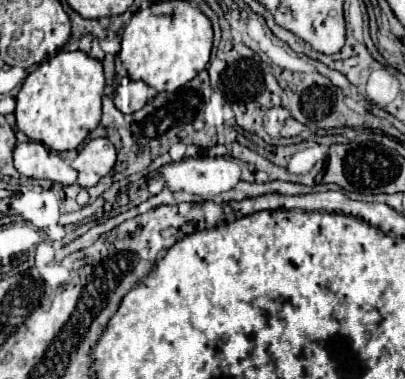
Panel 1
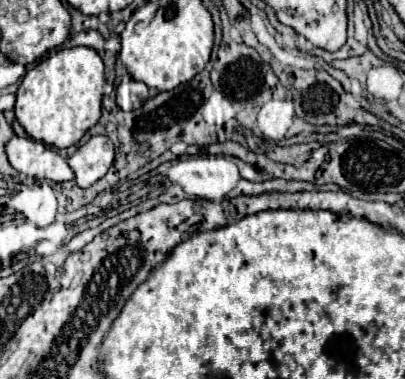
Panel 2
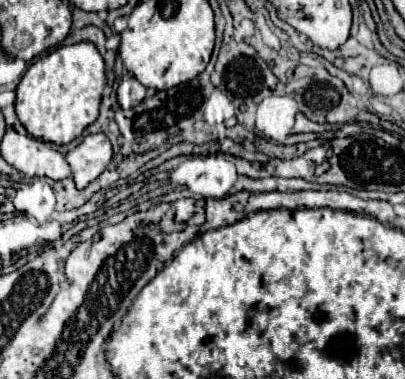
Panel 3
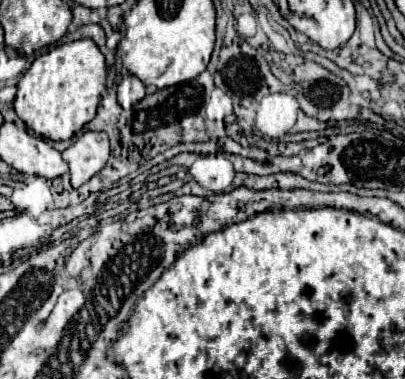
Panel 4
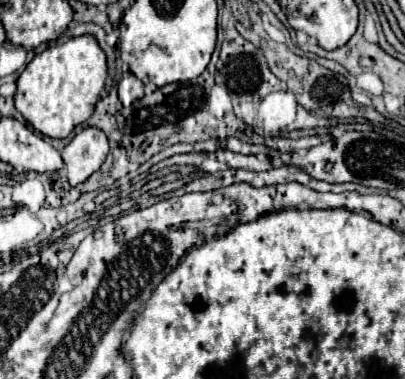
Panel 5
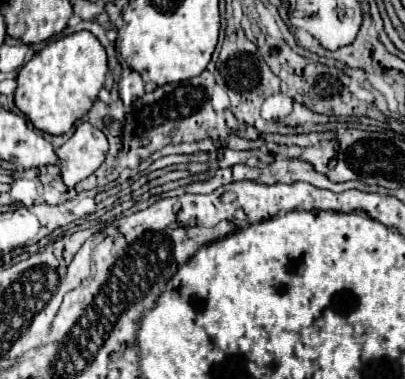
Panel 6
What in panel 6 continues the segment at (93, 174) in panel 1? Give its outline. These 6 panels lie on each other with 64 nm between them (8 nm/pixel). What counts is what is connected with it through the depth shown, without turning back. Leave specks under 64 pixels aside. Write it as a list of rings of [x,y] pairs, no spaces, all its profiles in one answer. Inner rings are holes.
[[[80,122],[74,136],[56,148],[60,158],[60,172],[64,184],[74,188],[78,182],[88,178],[94,170],[100,168],[108,152],[108,140],[102,130],[88,122]]]

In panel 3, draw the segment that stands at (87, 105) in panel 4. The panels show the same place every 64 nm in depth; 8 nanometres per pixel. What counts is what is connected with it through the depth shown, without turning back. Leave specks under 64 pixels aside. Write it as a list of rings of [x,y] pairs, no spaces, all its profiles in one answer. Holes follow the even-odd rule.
[[[92,42],[60,46],[36,60],[16,88],[16,114],[26,132],[38,140],[68,144],[76,140],[96,118],[106,86],[104,60]]]

